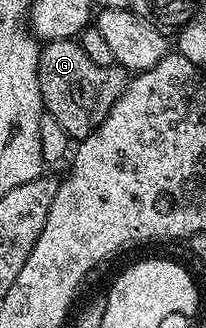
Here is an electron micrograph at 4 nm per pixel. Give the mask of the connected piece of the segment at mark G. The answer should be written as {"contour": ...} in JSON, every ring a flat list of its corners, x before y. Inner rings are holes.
{"contour":[[76,39,49,40,40,51,39,91,44,110,66,129,69,138,76,141,84,139,95,127,95,110,102,113,116,103,129,78,130,73,120,64,95,64]]}

